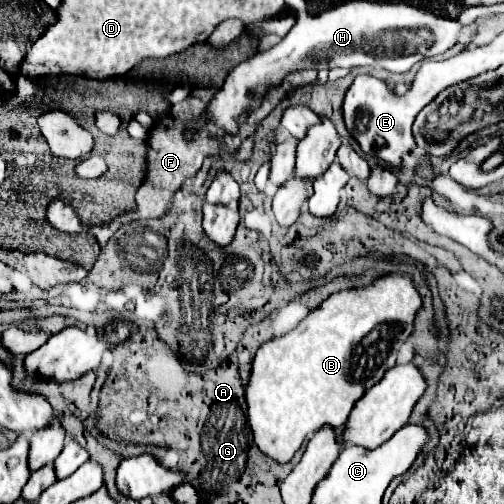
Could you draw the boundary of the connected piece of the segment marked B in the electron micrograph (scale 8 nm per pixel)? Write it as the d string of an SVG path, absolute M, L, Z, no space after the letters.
M408 273L378 275L370 285L352 287L332 293L320 307L316 307L296 329L260 345L252 377L246 389L248 419L260 451L278 463L286 463L304 443L310 431L322 425L344 425L356 401L380 381L380 377L396 365L396 357L404 341L414 331L416 313L422 307L422 297Z

